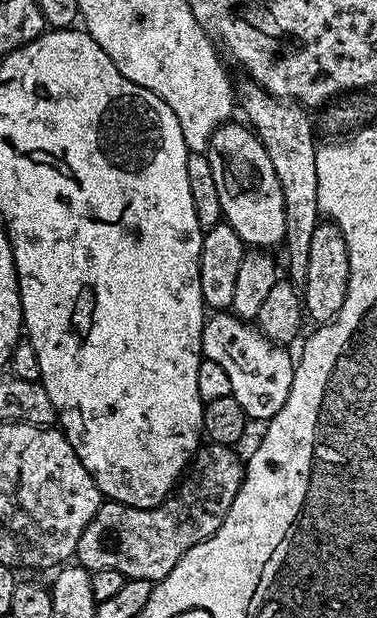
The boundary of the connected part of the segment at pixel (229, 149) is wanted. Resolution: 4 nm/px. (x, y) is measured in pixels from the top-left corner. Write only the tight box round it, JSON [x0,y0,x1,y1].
[207,124,287,251]

